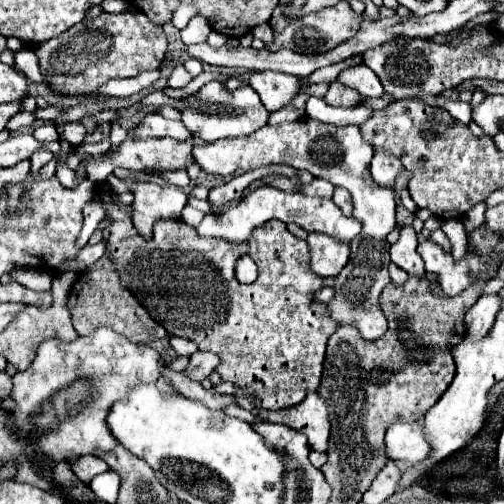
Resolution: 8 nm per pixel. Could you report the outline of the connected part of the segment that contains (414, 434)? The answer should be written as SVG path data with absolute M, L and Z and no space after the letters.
M393 423L385 435L385 457L393 461L417 463L429 455L429 443L423 439L423 423Z

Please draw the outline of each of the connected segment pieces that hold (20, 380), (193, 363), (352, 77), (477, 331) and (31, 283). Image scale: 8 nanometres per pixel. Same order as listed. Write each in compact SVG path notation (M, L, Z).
M97 327L91 335L77 337L71 343L59 341L55 337L45 339L33 363L13 375L13 391L11 397L17 401L17 409L13 411L13 425L17 429L21 425L33 425L37 443L43 453L55 455L59 461L69 455L91 455L95 451L111 451L117 445L117 439L105 429L105 413L109 413L109 405L125 397L125 393L139 383L157 383L161 379L159 373L161 357L155 349L131 343L125 335L115 333L111 327Z
M197 351L195 355L191 355L189 367L187 367L187 375L195 381L203 381L207 379L219 365L219 357L215 353L209 351Z
M363 63L341 71L339 81L345 83L347 87L357 89L361 93L361 97L381 97L385 93L377 75Z
M497 293L481 295L479 301L465 315L467 337L469 339L481 339L483 333L491 329L493 317L497 315L499 307L501 307L501 297Z
M17 267L10 276L13 281L37 292L44 292L51 289L54 276L48 271L31 269L31 267Z

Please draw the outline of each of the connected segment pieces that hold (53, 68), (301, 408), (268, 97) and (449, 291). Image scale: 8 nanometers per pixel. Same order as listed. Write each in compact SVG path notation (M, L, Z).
M129 9L127 13L101 13L95 19L85 19L61 37L45 41L37 49L39 67L45 83L59 93L95 95L97 89L115 77L135 77L143 71L161 67L167 51L167 37L161 27L147 21L143 13Z
M311 391L299 405L281 411L261 411L261 419L269 423L283 423L295 431L307 435L311 449L327 451L329 435L331 435L331 421L325 399Z
M253 71L249 85L259 93L265 109L269 113L285 107L299 89L299 79L279 71Z
M429 239L419 243L417 253L425 261L425 271L439 275L439 285L443 293L449 297L467 289L469 283L473 283L473 279L477 279L479 275L487 275L487 277L497 275L489 271L487 263L479 255L469 253L461 263L457 263L451 257L451 253L445 253L437 243Z

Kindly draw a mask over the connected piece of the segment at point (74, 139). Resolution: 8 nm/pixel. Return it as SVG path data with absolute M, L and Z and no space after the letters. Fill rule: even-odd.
M77 121L57 125L57 131L59 131L59 135L61 135L61 137L65 137L73 147L77 147L77 145L85 139L85 129L79 129Z

